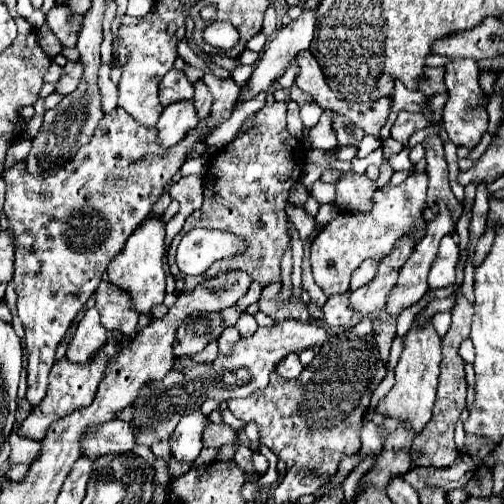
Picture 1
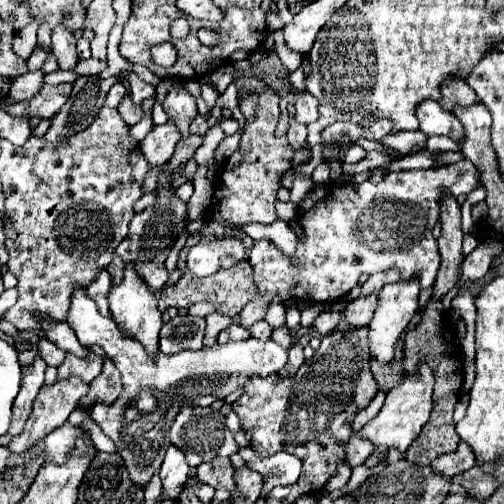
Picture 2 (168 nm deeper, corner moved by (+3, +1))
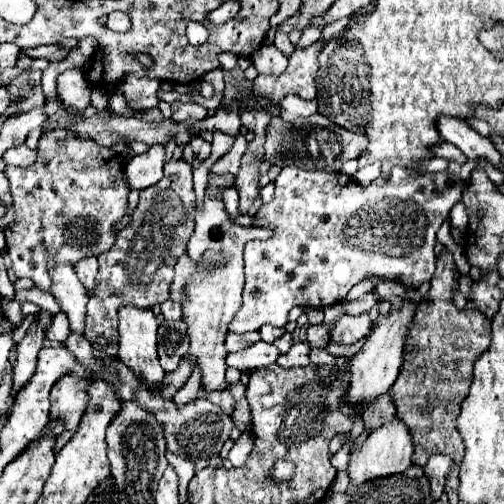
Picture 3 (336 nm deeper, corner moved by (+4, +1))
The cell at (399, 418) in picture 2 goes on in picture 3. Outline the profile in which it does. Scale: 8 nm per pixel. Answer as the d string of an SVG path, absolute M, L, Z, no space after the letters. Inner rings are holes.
M395 418L393 422L385 424L383 428L377 428L375 432L371 432L365 440L365 444L355 450L351 454L351 464L347 468L347 476L349 476L349 486L347 486L347 494L357 492L357 488L365 482L377 480L377 478L387 478L399 472L405 472L411 466L411 454L413 454L413 442L409 436L409 430L401 424L399 418Z

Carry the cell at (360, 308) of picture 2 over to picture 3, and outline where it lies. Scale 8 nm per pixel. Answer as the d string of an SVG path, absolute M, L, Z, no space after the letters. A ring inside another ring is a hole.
M361 314L361 316L341 316L331 330L331 340L339 342L339 344L355 344L357 340L361 340L367 330L369 330L369 314Z

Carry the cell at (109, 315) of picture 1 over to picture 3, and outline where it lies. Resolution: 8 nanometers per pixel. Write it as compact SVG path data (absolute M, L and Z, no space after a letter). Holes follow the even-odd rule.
M83 258L79 262L73 264L75 274L79 276L79 280L83 282L85 288L93 288L95 284L95 276L97 276L97 258Z

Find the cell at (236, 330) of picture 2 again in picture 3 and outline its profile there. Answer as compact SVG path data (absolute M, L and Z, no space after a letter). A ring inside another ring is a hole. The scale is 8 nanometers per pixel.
M229 332L225 346L227 346L229 352L239 352L239 350L249 348L257 340L259 340L259 332L247 332L247 334L233 334L233 332Z

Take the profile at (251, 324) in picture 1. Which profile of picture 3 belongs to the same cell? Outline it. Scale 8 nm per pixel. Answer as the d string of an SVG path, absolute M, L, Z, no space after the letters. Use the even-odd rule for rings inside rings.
M265 324L265 326L261 326L259 334L261 334L261 340L263 342L273 342L275 338L279 338L279 336L285 334L285 328L275 328L271 324Z

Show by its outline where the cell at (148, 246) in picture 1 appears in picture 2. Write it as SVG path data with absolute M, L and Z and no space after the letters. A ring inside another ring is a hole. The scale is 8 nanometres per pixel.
M132 262L126 264L124 276L122 276L120 284L116 284L116 286L110 288L110 292L108 292L108 304L110 304L110 312L112 312L114 322L120 324L126 334L130 334L136 340L140 340L140 344L146 348L146 352L156 352L158 350L158 332L162 328L162 318L160 318L158 302L156 302L154 292L140 278L140 274L136 272L136 268L134 268Z

